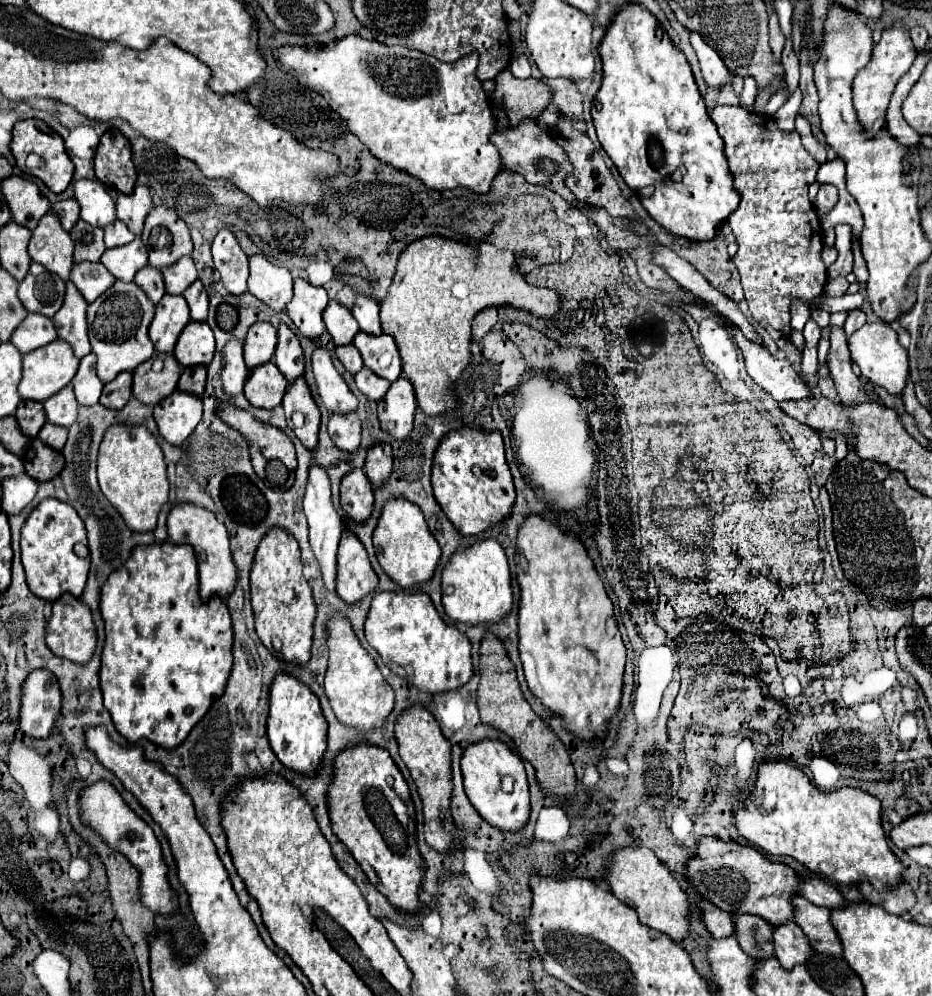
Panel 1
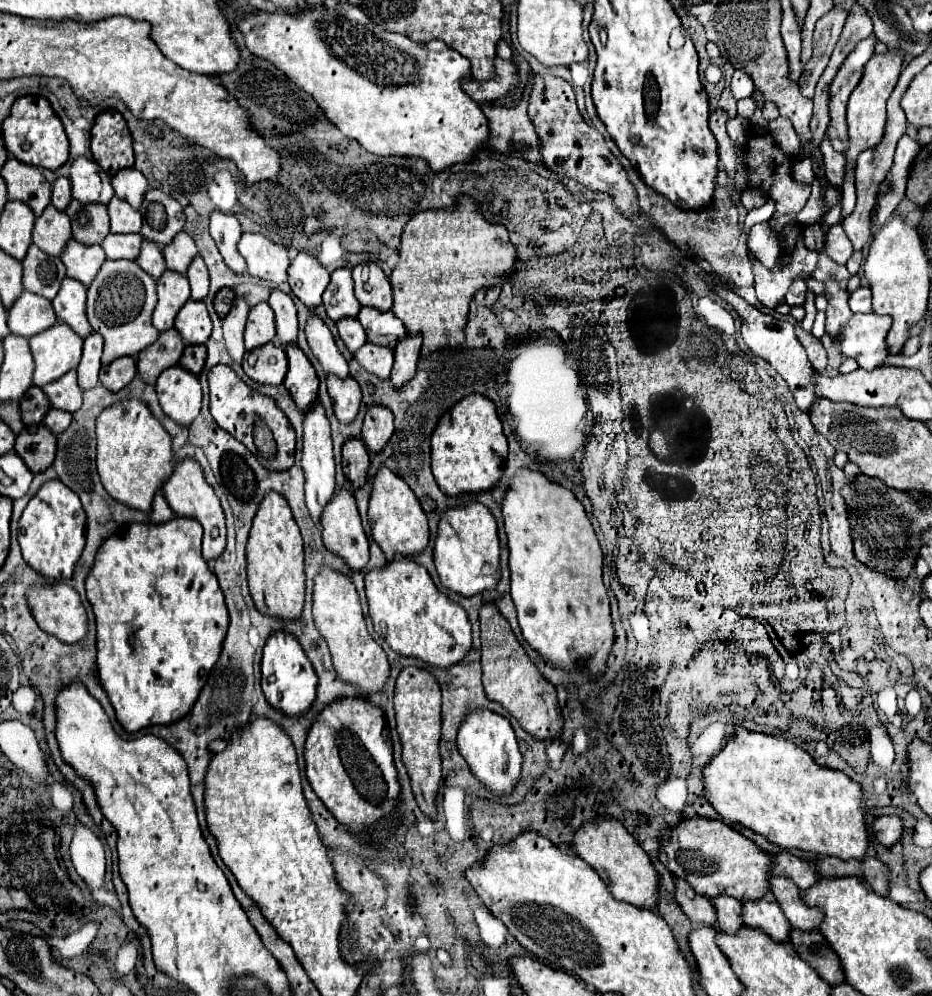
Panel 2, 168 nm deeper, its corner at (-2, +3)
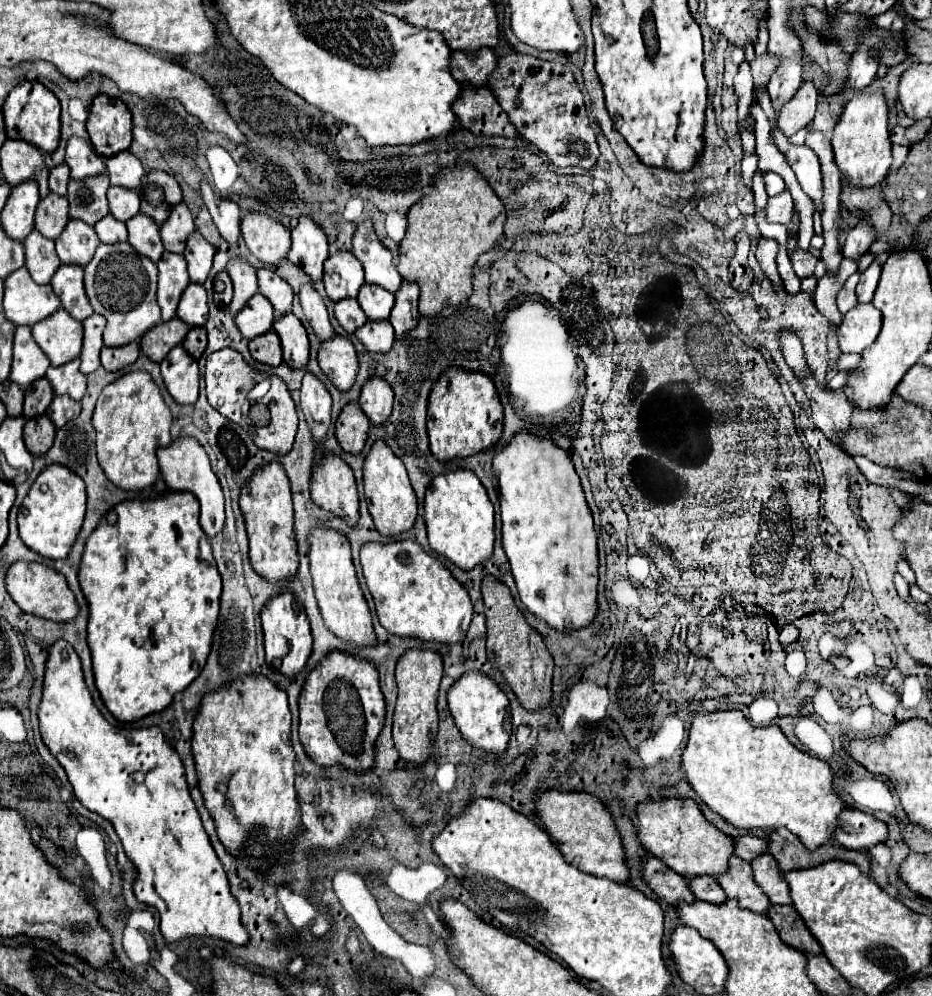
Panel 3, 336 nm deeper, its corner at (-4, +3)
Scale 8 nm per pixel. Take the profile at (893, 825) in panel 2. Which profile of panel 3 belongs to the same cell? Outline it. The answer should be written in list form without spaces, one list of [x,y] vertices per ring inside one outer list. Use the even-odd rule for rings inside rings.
[[[849,807],[839,813],[839,827],[835,829],[835,841],[839,845],[855,851],[867,851],[885,839],[887,825],[873,815]]]

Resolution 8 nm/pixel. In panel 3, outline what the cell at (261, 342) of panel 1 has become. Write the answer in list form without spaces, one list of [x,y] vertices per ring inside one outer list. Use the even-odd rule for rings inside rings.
[[[261,293],[253,295],[253,299],[247,301],[247,307],[243,307],[239,315],[235,315],[235,325],[247,339],[271,331],[273,321],[275,321],[275,311]]]

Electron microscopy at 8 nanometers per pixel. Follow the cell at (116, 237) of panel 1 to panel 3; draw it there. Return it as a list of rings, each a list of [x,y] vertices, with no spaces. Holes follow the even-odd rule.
[[[109,187],[107,199],[109,199],[111,215],[115,215],[115,219],[119,219],[123,223],[139,213],[137,191],[127,191],[127,187]]]

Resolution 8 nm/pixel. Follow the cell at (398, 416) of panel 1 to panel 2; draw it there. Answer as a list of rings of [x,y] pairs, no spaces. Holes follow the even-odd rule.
[[[407,337],[395,347],[395,365],[391,371],[393,387],[405,387],[405,383],[413,379],[417,371],[419,351],[421,351],[421,337]]]

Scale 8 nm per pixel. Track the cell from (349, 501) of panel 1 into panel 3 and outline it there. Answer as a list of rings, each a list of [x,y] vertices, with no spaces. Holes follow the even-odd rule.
[[[359,403],[345,405],[335,423],[335,437],[341,449],[349,453],[359,453],[365,445],[367,431],[369,431],[369,419],[361,411]]]

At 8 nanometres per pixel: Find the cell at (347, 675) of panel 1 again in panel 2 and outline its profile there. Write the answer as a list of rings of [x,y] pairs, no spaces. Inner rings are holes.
[[[327,567],[317,575],[315,589],[313,589],[313,619],[319,633],[329,645],[337,677],[343,683],[349,683],[351,687],[355,687],[361,697],[369,697],[371,693],[383,691],[389,679],[387,655],[381,649],[381,645],[373,641],[373,637],[365,627],[359,597],[349,575],[335,573]]]

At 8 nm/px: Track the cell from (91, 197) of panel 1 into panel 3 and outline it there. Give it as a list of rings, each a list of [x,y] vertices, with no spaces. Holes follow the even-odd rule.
[[[73,135],[67,141],[65,149],[65,163],[71,167],[71,177],[73,179],[85,179],[85,177],[95,177],[105,173],[105,163],[103,157],[95,153],[89,141]]]

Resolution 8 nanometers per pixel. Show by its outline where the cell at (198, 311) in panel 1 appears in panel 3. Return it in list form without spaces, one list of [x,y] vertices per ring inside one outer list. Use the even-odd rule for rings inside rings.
[[[193,231],[187,237],[187,247],[185,247],[185,259],[187,259],[187,271],[193,283],[205,283],[209,271],[211,271],[211,263],[213,263],[213,255],[215,249],[211,247],[211,243],[207,243],[199,231]]]

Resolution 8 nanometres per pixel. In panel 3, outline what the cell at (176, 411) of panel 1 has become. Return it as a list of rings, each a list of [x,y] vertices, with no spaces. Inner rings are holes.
[[[181,345],[173,347],[161,361],[161,375],[179,405],[189,405],[197,401],[199,395],[199,365]]]

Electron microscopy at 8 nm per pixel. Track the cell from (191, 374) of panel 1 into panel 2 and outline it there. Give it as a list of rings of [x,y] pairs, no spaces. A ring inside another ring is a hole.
[[[187,345],[185,351],[183,351],[183,357],[181,357],[179,365],[185,367],[193,375],[201,375],[203,365],[205,365],[205,359],[207,359],[205,345],[199,345],[199,347],[197,345]]]

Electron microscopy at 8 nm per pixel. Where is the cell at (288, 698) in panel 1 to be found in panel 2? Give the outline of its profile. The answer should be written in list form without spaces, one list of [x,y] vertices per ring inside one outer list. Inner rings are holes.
[[[273,633],[269,637],[269,641],[265,643],[265,649],[263,649],[261,671],[263,671],[261,687],[263,687],[265,699],[269,701],[269,705],[273,709],[277,709],[279,713],[283,713],[285,717],[291,717],[291,719],[303,717],[311,709],[311,705],[317,697],[317,675],[293,635]]]

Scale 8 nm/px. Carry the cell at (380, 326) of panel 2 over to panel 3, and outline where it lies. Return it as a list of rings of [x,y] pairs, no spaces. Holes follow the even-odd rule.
[[[363,283],[357,301],[369,319],[387,319],[393,307],[393,295],[387,289],[371,283]]]

